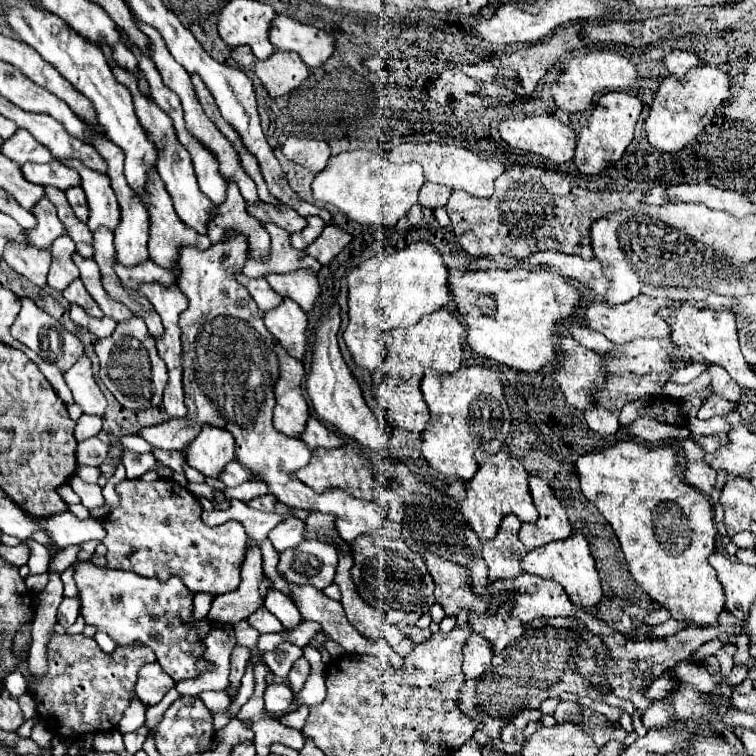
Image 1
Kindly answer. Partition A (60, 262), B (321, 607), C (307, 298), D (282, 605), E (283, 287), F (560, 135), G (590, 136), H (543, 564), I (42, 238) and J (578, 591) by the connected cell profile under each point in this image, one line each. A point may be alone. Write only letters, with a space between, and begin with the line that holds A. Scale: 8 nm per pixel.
A
B
C E
D
F
G
H J
I

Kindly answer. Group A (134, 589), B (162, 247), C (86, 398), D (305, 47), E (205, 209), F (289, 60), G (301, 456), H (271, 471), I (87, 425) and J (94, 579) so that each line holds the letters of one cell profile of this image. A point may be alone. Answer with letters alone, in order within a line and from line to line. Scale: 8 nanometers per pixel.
A J
B
C
D
E
F
G H
I

